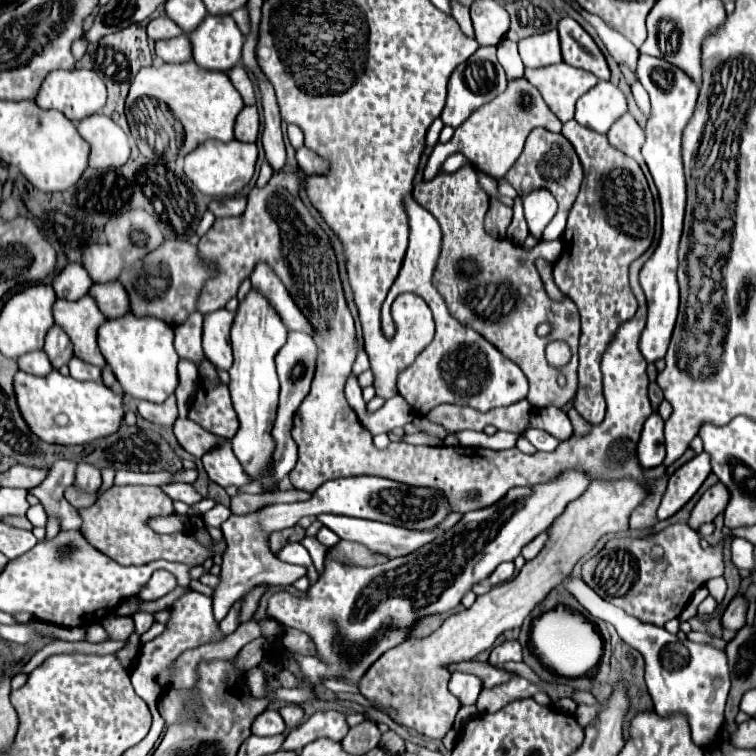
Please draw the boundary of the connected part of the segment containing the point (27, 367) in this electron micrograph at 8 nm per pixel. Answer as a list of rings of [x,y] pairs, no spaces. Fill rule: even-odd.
[[[37,350],[37,352],[29,352],[29,354],[23,354],[19,358],[19,368],[27,374],[33,374],[33,376],[47,376],[53,372],[51,368],[51,360],[47,358],[47,354],[43,350]]]

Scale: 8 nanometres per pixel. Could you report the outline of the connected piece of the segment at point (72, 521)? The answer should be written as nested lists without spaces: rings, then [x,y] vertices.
[[[57,460],[49,470],[47,478],[39,486],[29,490],[29,494],[39,498],[47,514],[53,514],[61,520],[61,530],[81,528],[83,522],[79,512],[63,498],[63,492],[67,486],[73,484],[73,478],[75,478],[75,462]]]

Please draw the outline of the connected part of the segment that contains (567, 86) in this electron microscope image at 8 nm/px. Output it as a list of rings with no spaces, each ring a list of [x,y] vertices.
[[[565,62],[545,68],[527,68],[525,78],[541,92],[543,100],[561,122],[573,118],[575,102],[597,84],[591,72],[573,68]]]

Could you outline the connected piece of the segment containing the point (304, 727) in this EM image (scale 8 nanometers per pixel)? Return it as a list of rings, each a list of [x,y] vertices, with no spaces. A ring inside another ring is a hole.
[[[337,710],[315,712],[311,718],[307,718],[303,724],[299,724],[289,732],[283,744],[283,750],[299,752],[317,738],[331,738],[341,742],[347,736],[347,732],[349,732],[349,724],[343,712],[337,712]]]

